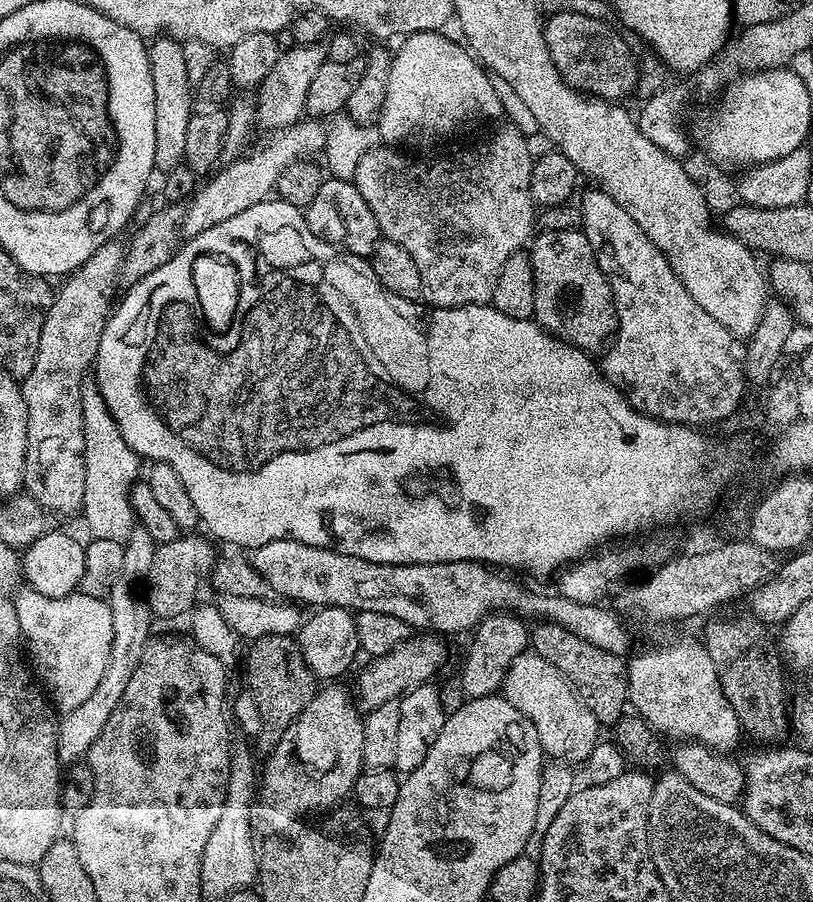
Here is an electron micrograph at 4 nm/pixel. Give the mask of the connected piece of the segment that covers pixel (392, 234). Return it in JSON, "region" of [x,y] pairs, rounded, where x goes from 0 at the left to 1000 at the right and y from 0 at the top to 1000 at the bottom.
{"region":[[[615,142],[601,155],[593,156],[587,164],[573,165],[571,173],[563,174],[562,177],[536,177],[533,182],[525,182],[522,177],[510,177],[507,173],[496,173],[492,170],[496,167],[487,162],[466,163],[454,163],[453,169],[440,180],[435,203],[440,215],[445,215],[445,220],[450,220],[450,228],[455,228],[455,233],[460,233],[460,242],[465,242],[469,263],[494,273],[494,276],[509,286],[509,292],[514,295],[514,302],[518,305],[520,331],[534,341],[572,341],[584,337],[604,337],[608,313],[613,313],[613,304],[617,299],[617,295],[622,295],[622,286],[627,286],[627,282],[641,278],[656,265],[657,249],[662,244],[662,235],[654,225],[654,216],[649,210],[657,175],[647,166],[646,147],[638,146],[635,142]]]}

